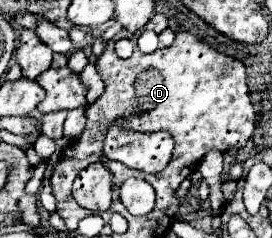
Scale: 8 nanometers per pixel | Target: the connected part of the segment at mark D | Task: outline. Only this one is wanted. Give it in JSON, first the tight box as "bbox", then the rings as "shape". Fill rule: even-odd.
{"bbox":[51,32,255,220],"shape":[[[179,32],[173,46],[159,48],[151,54],[143,54],[139,48],[135,48],[133,56],[127,60],[119,58],[115,50],[111,50],[111,44],[107,44],[103,56],[97,60],[97,70],[105,82],[105,92],[101,98],[87,106],[87,126],[83,134],[77,142],[65,148],[63,160],[59,160],[59,166],[51,176],[53,194],[57,198],[57,212],[61,218],[79,220],[75,216],[81,212],[75,212],[71,184],[83,168],[99,160],[103,160],[103,164],[113,170],[113,202],[121,202],[121,184],[127,178],[137,176],[153,184],[157,192],[157,208],[173,208],[171,214],[175,214],[179,208],[175,192],[179,184],[199,166],[201,158],[213,148],[221,152],[227,152],[233,146],[241,148],[253,134],[255,108],[251,104],[245,64],[223,52],[217,52],[191,32]],[[115,118],[131,118],[131,128],[137,128],[141,132],[167,130],[175,140],[175,150],[169,166],[155,176],[143,176],[141,172],[131,172],[131,168],[123,166],[121,162],[107,160],[103,154],[103,138]]]}

